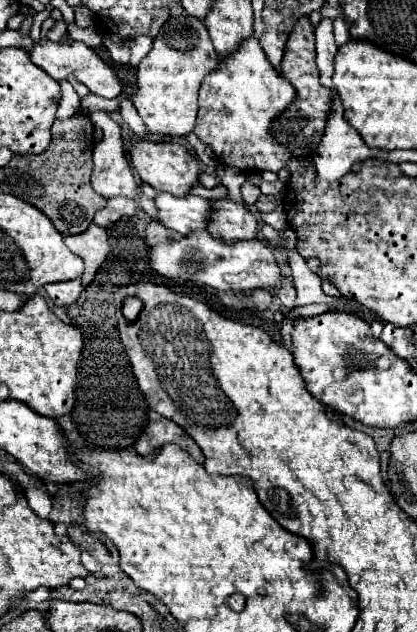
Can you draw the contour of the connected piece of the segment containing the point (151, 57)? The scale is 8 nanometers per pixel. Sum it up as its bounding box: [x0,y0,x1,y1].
[130,16,219,136]

